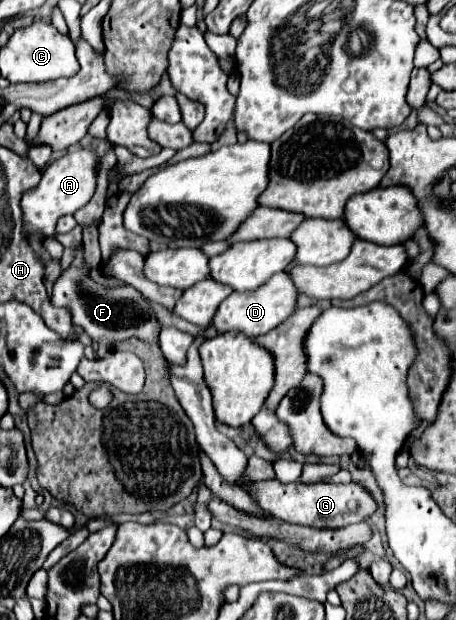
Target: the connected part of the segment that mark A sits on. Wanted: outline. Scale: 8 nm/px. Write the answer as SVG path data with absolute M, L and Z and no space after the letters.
M73 151L63 155L63 159L53 161L45 167L41 183L27 191L21 199L23 215L25 215L25 231L31 235L35 231L45 233L45 236L53 236L56 232L55 223L63 215L73 215L77 209L89 203L89 199L95 193L97 187L97 165L99 157L93 151Z

